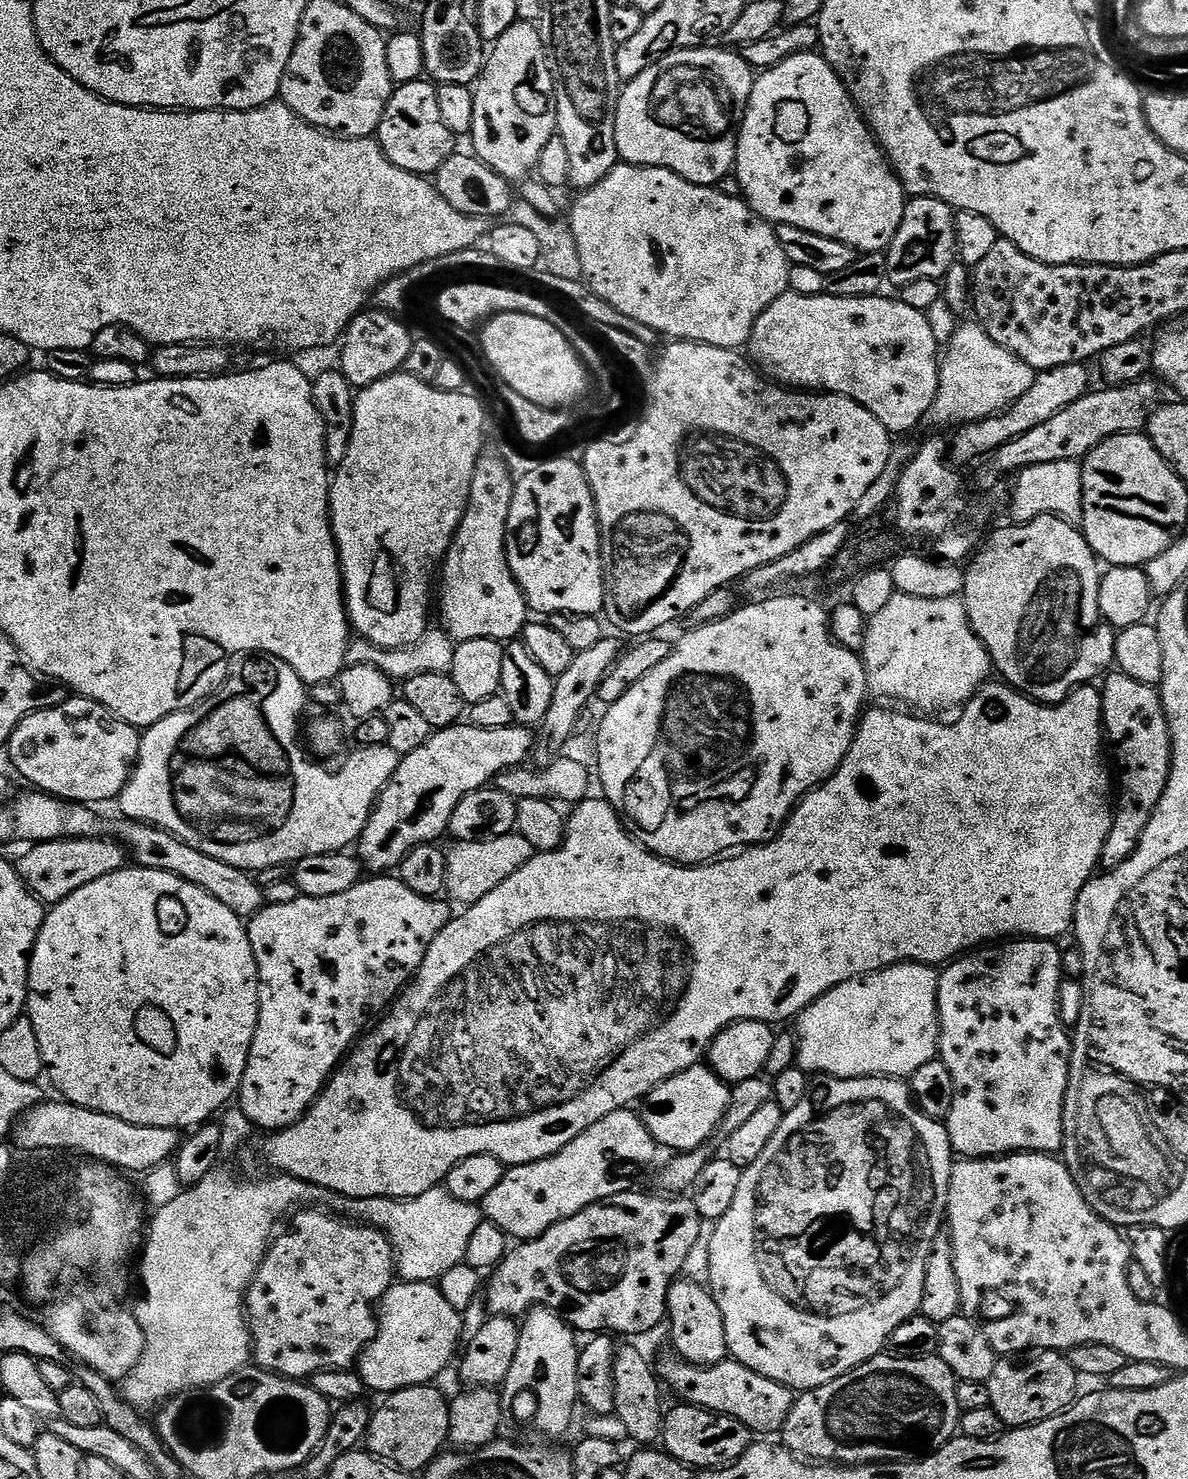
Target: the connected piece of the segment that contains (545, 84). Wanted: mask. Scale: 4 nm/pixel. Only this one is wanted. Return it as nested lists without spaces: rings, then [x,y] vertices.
[[[517,22],[491,45],[480,79],[474,85],[471,151],[508,181],[520,182],[533,175],[542,150],[554,135],[556,87],[540,29],[532,22]]]

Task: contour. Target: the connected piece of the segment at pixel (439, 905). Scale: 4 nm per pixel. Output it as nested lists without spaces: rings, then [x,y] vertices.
[[[376,874],[371,878],[361,879],[359,884],[355,884],[353,888],[342,894],[330,894],[326,898],[302,894],[294,902],[268,904],[247,921],[250,946],[254,950],[258,978],[260,979],[260,1009],[258,1010],[258,1026],[254,1030],[254,1042],[250,1046],[246,1070],[240,1083],[238,1108],[253,1126],[257,1129],[279,1130],[289,1128],[290,1125],[296,1124],[302,1119],[305,1112],[311,1108],[312,1103],[324,1091],[324,1085],[328,1083],[332,1073],[340,1067],[342,1061],[349,1055],[350,1049],[361,1039],[362,1033],[373,1023],[372,1016],[379,1017],[420,971],[434,938],[438,938],[438,934],[454,916],[454,912],[451,912],[442,901],[443,899],[440,898],[432,899],[414,894],[414,890],[410,890],[410,886],[401,882],[399,875]]]

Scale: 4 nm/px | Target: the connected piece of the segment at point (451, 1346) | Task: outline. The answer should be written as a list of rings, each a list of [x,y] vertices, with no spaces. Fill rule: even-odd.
[[[396,1282],[381,1301],[376,1336],[361,1352],[358,1371],[364,1380],[365,1389],[372,1391],[373,1388],[383,1394],[428,1386],[451,1362],[452,1355],[454,1360],[461,1344],[461,1313],[447,1301],[435,1283]]]

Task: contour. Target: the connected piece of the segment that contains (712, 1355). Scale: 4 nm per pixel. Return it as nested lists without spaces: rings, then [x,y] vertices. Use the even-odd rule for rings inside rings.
[[[680,1278],[672,1285],[668,1291],[666,1328],[672,1331],[672,1344],[676,1347],[675,1355],[688,1364],[696,1364],[699,1368],[709,1368],[729,1359],[722,1310],[718,1310],[715,1296],[703,1283]]]

